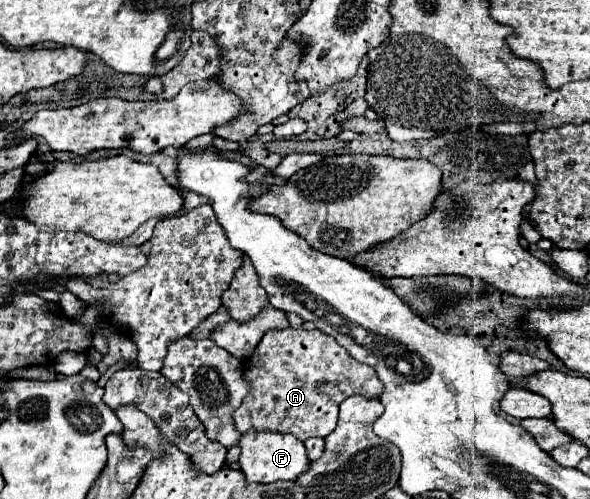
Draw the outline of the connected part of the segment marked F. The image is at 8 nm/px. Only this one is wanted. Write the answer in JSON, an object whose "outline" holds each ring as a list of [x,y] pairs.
{"outline":[[[251,432],[243,434],[239,440],[241,448],[241,470],[247,482],[277,482],[277,480],[297,480],[303,472],[309,470],[309,456],[305,444],[291,434],[277,432]]]}

